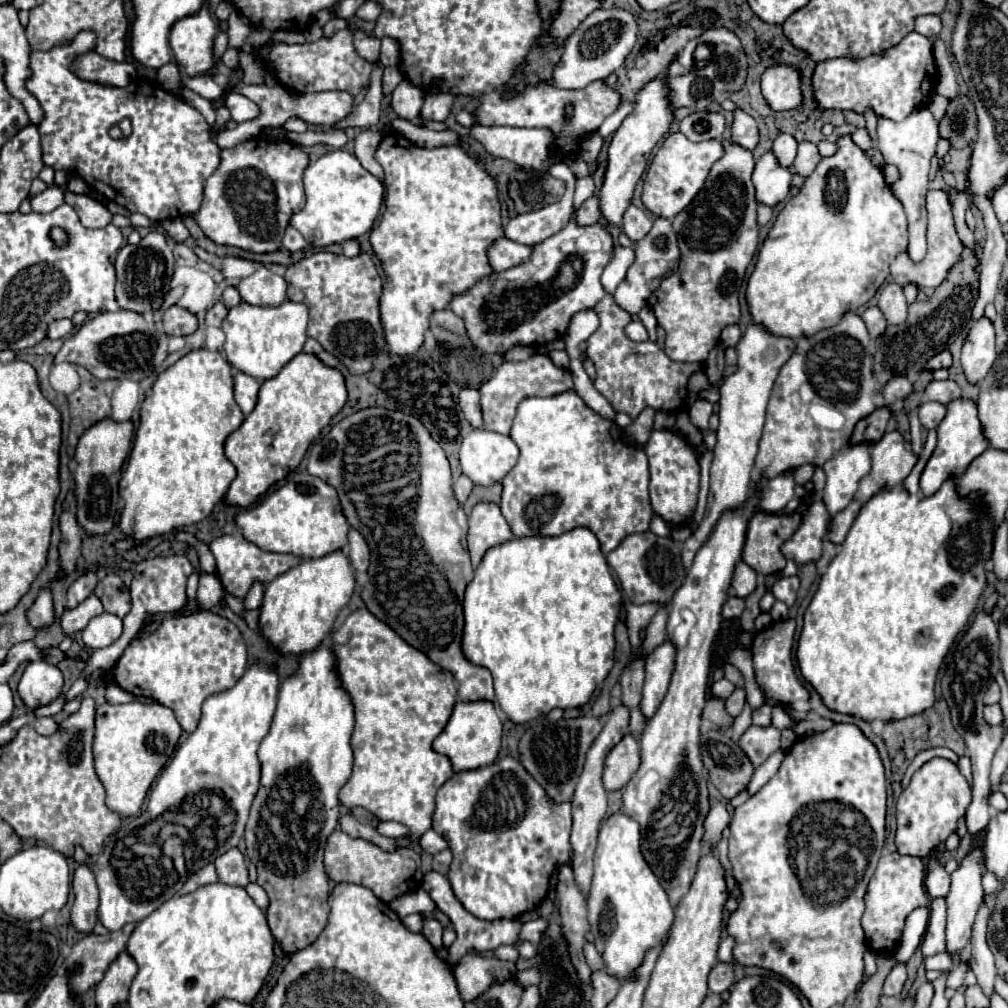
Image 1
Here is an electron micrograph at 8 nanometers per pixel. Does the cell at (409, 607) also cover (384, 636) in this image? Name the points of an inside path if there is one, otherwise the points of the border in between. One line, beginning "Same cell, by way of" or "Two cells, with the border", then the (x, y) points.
Two cells, with the border (363, 605), (365, 609), (369, 610), (369, 613), (374, 614), (376, 618), (386, 622), (390, 628), (393, 628), (409, 645), (423, 652)

